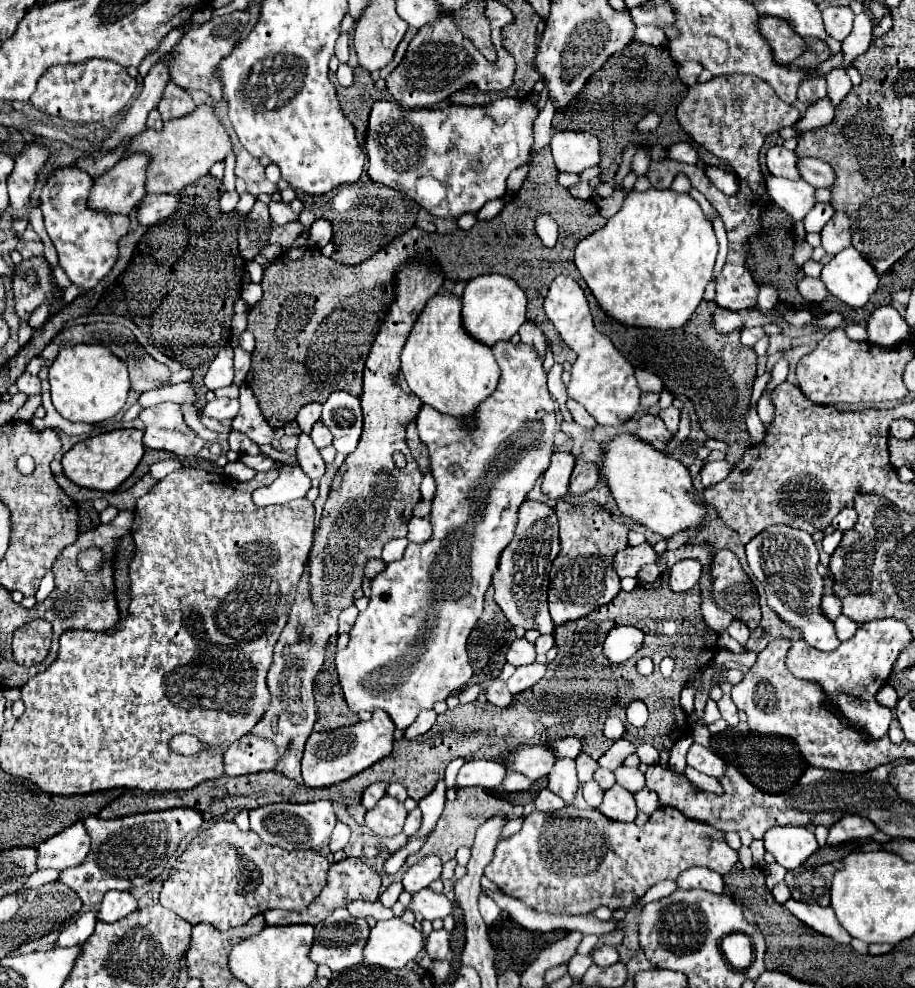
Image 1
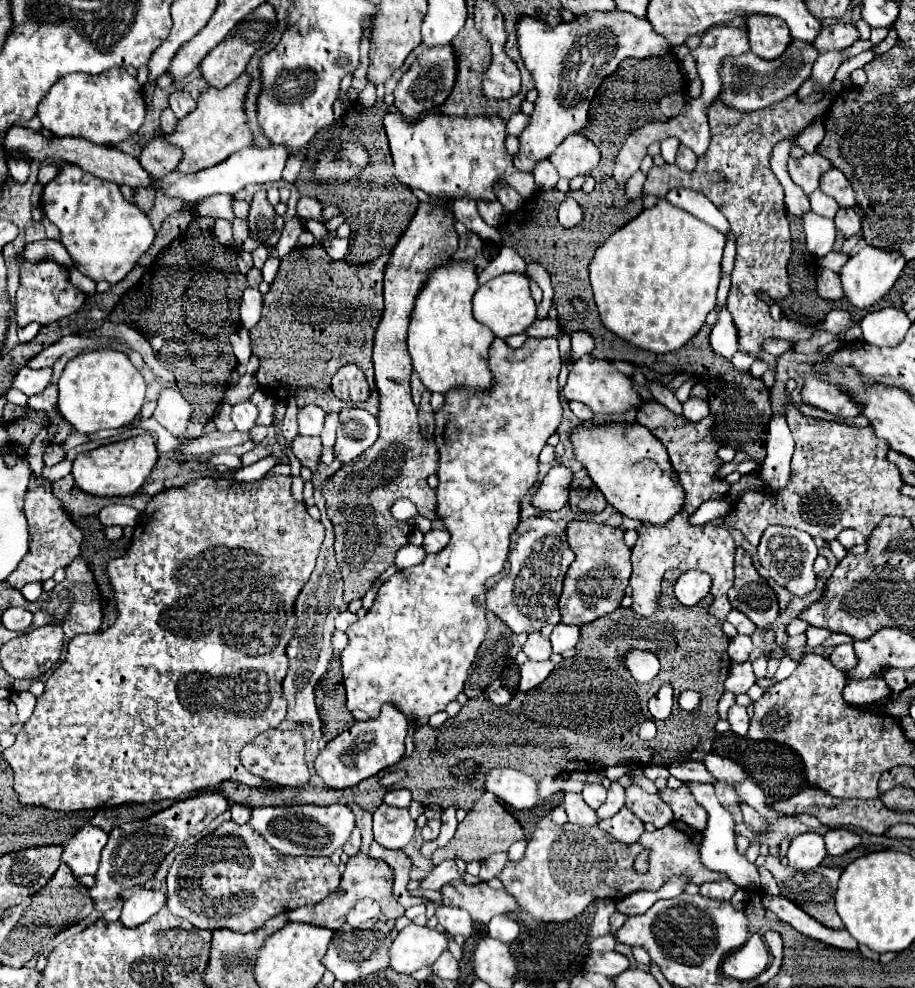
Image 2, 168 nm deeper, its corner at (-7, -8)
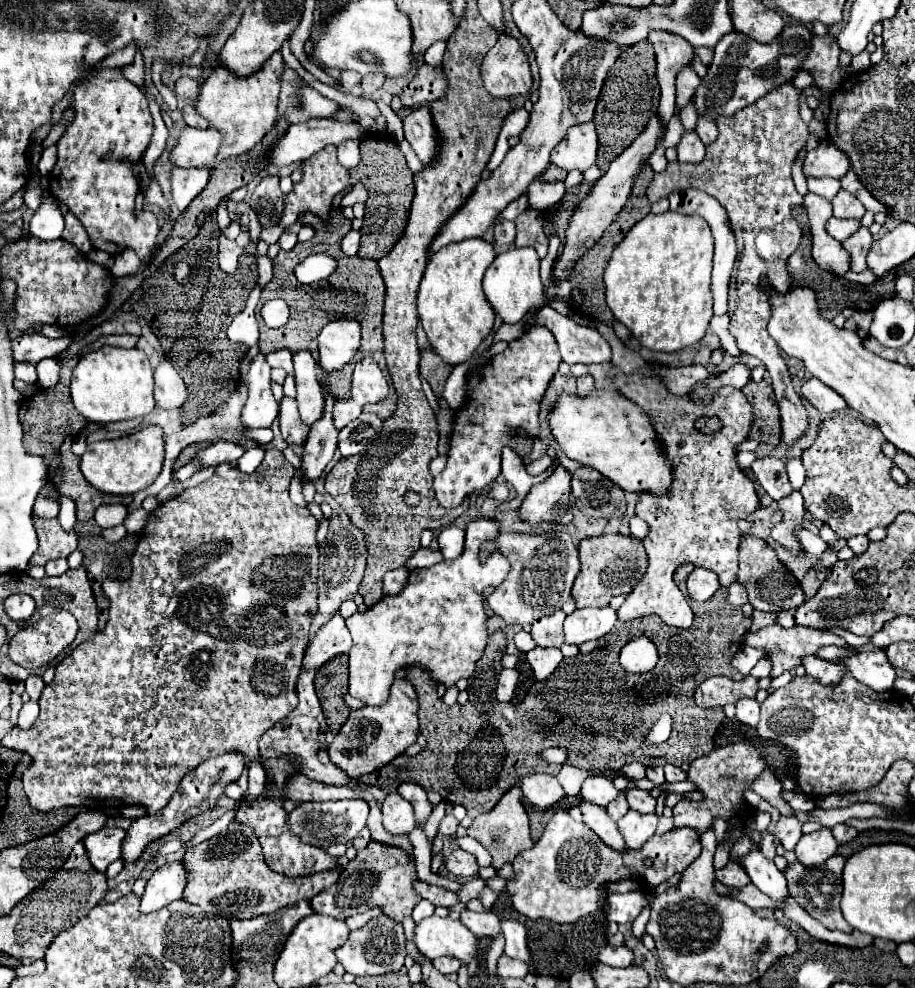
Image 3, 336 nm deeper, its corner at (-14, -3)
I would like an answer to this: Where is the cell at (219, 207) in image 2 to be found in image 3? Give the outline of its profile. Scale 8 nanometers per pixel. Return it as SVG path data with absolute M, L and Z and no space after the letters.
M229 202L229 216L231 216L231 220L249 227L250 238L254 244L258 243L262 230L262 226L256 215L256 212L251 210L251 206L245 204L245 202L241 202L241 204Z

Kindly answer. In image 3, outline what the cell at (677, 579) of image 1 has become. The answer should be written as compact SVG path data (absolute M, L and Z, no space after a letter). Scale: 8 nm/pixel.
M695 568L687 578L687 592L689 592L691 600L697 600L697 602L709 600L717 592L719 586L721 586L719 578L711 570Z

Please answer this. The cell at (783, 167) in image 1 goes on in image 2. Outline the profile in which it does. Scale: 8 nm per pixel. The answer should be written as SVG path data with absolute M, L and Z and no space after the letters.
M810 153L810 155L798 157L798 159L792 159L792 157L788 159L788 173L790 173L792 181L806 195L810 195L812 191L818 189L820 175L826 173L828 169L832 169L832 163L818 153Z

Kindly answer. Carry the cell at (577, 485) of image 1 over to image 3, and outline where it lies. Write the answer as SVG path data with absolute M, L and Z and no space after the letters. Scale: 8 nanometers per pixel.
M581 466L573 472L571 492L575 506L593 518L623 518L627 514L625 492L601 472Z

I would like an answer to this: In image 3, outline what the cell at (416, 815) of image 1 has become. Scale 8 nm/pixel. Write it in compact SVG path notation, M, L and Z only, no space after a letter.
M445 816L443 820L441 820L441 824L439 824L439 834L443 834L443 836L453 836L455 832L457 832L457 826L459 826L459 822L453 818L453 816Z

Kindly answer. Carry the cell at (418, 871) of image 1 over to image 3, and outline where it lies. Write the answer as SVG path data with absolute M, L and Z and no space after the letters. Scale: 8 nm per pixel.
M453 850L447 860L445 860L445 866L449 870L449 874L453 876L461 876L461 878L473 878L477 876L479 872L479 864L477 864L477 858L465 850Z

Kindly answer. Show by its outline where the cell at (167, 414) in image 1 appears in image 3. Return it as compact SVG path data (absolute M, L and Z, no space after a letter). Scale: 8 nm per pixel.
M161 360L155 368L155 400L159 408L165 410L181 410L183 398L187 398L187 388L171 366L169 360Z

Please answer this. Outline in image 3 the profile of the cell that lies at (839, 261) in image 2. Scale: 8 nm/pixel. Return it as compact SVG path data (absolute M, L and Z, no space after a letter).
M861 226L853 236L849 236L845 242L843 242L843 248L851 254L851 264L853 264L853 272L863 272L867 268L867 252L871 248L871 232L869 228Z

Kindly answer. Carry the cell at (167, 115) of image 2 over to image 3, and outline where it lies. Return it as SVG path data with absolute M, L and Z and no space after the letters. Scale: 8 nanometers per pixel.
M191 104L183 108L183 118L185 118L187 126L193 126L193 128L209 128L207 120L203 120L203 116L199 116L197 110L195 110L195 106L191 106Z

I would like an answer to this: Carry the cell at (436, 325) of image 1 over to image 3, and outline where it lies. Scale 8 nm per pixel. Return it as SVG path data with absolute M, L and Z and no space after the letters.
M475 238L447 244L427 262L417 296L419 320L435 352L451 366L465 362L493 328L495 310L487 304L481 280L495 256L491 242Z

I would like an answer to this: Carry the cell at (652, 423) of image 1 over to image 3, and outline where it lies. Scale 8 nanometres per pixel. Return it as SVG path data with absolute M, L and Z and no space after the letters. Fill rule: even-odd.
M615 368L613 386L645 410L659 442L663 442L665 456L673 466L673 482L667 496L653 496L651 492L639 494L635 514L649 524L649 534L643 538L649 568L645 578L617 610L617 618L629 622L657 614L665 624L687 630L693 624L694 614L682 592L677 590L671 578L673 572L677 566L691 562L713 570L719 576L721 586L729 586L737 578L739 544L743 538L737 522L761 506L753 480L735 462L737 444L745 442L751 434L753 406L743 392L733 386L721 386L715 390L709 406L695 404L689 394L675 396L669 392L661 378L649 370L623 374ZM701 416L717 416L723 422L723 428L715 434L701 434L695 428L695 420Z

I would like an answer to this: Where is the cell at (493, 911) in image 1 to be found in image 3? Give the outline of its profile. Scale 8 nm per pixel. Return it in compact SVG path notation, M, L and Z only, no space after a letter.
M503 920L503 936L505 936L505 954L511 958L531 962L531 952L527 948L527 932L525 926L517 920Z

